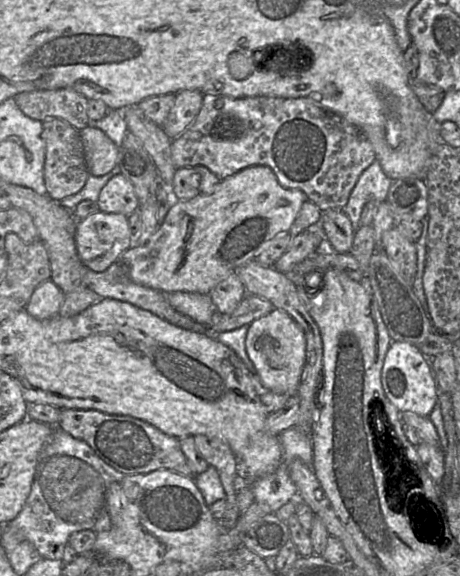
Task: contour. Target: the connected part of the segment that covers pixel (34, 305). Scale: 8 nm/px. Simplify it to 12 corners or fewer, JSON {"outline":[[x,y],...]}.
{"outline":[[48,279],[25,310],[38,320],[58,315],[64,293]]}

